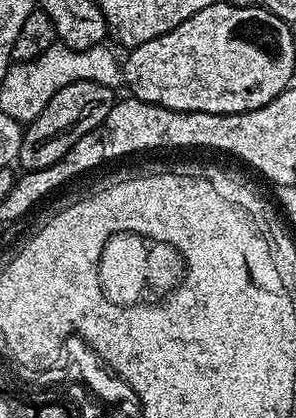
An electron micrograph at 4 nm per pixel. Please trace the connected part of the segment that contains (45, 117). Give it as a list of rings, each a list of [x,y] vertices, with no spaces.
[[[89,80],[65,84],[65,88],[61,88],[61,92],[57,92],[53,100],[49,100],[49,104],[41,108],[41,116],[26,123],[21,140],[21,152],[17,159],[18,165],[23,165],[22,169],[28,171],[57,164],[57,160],[61,160],[61,156],[65,156],[65,152],[69,152],[69,148],[73,148],[73,144],[77,144],[81,136],[85,136],[85,132],[93,132],[93,128],[97,128],[97,124],[101,124],[101,120],[109,116],[116,101],[116,91],[105,84]]]

